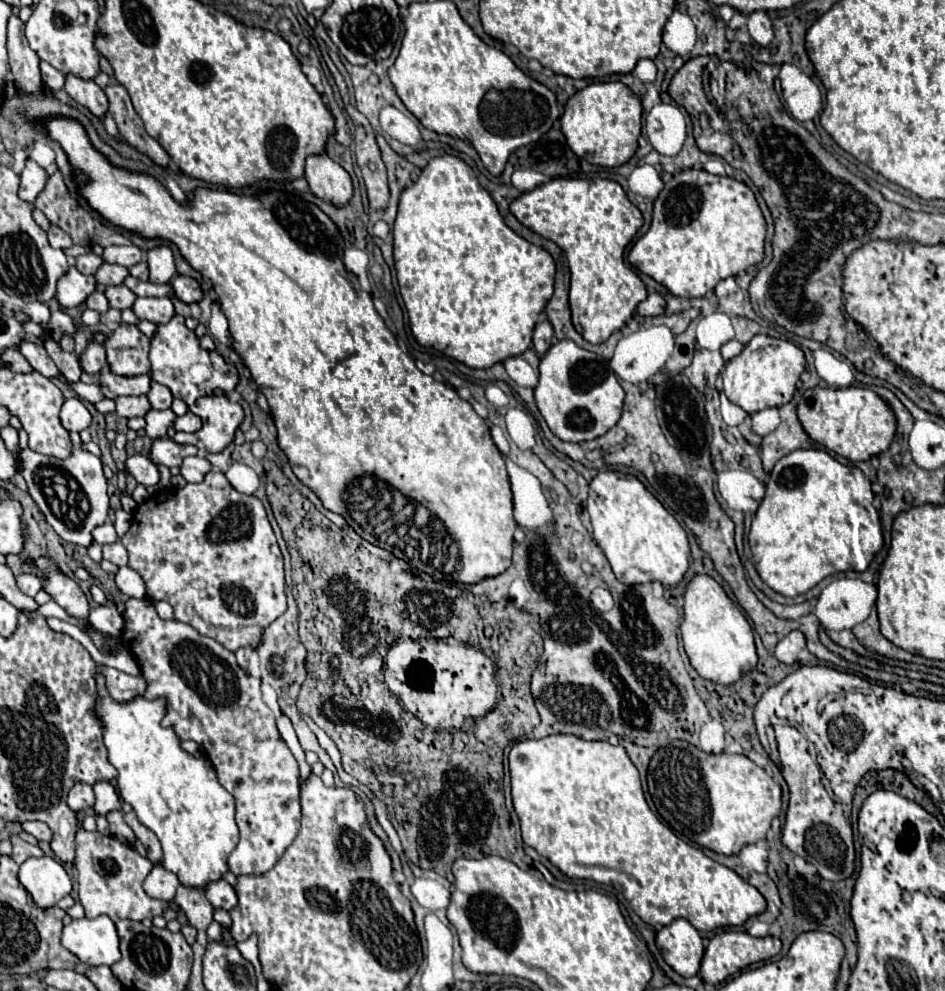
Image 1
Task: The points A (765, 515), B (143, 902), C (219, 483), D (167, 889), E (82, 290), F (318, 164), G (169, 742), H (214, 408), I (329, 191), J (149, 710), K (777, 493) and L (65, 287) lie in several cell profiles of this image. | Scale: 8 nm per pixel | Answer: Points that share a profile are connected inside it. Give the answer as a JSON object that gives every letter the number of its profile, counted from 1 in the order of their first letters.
{"A":1,"B":2,"C":3,"D":4,"E":5,"F":6,"G":7,"H":8,"I":6,"J":7,"K":1,"L":5}

